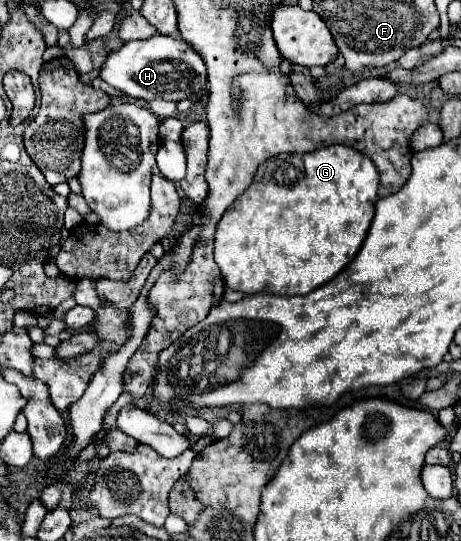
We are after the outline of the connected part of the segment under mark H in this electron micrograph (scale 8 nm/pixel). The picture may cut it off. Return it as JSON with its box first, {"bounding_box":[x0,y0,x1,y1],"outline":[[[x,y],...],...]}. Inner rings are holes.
{"bounding_box":[99,36,207,102],"outline":[[[151,36],[147,40],[125,42],[119,50],[109,52],[99,70],[99,78],[123,94],[139,100],[173,100],[179,102],[207,88],[207,70],[201,56],[185,42],[173,36]]]}

